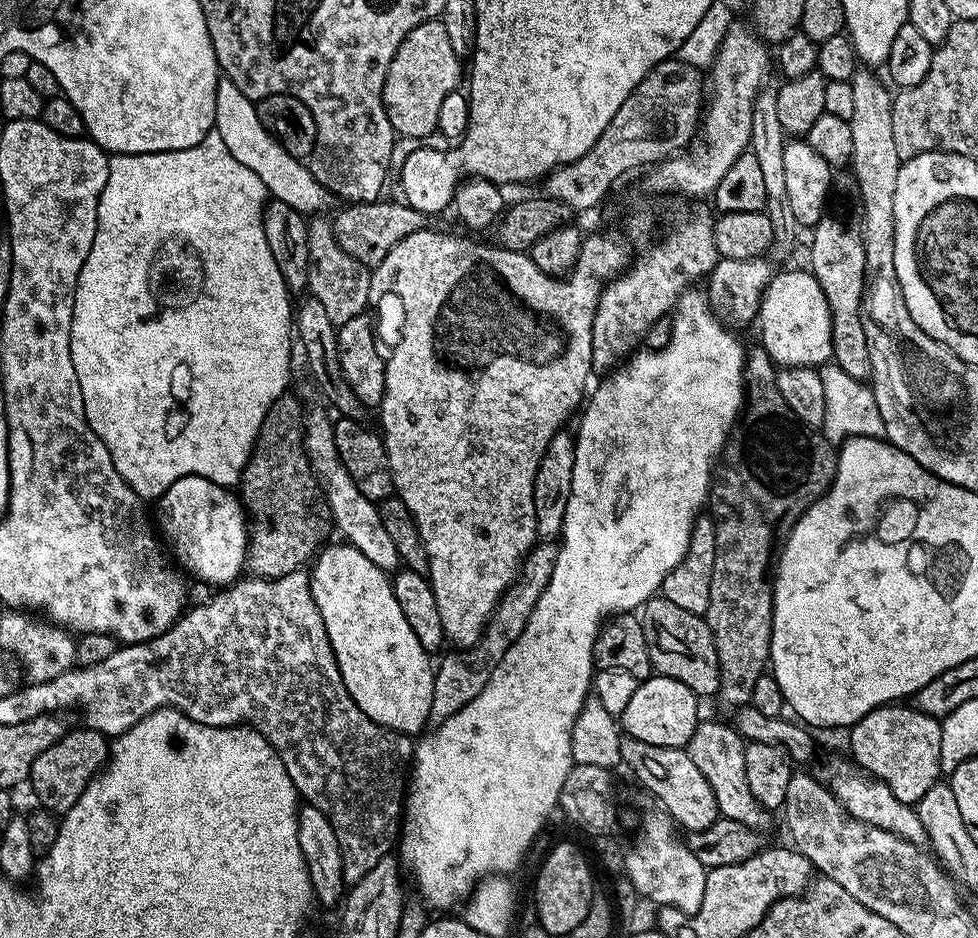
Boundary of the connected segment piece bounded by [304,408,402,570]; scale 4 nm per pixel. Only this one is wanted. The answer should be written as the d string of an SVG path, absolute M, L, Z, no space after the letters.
M316 408L307 413L304 425L304 448L308 452L308 459L312 462L312 470L316 473L320 487L324 490L324 497L330 506L332 522L337 533L341 532L347 543L354 545L374 566L385 570L396 570L401 567L402 561L398 554L398 546L394 546L394 538L386 534L386 526L382 526L380 509L377 501L366 498L358 486L354 486L354 478L342 466L338 458L338 450L334 442L333 421L322 409Z

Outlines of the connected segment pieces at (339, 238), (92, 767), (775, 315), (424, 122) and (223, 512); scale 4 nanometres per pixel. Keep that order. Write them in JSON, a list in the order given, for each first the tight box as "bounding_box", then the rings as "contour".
[{"bounding_box":[331,198,426,270],"contour":[[[381,198],[369,204],[349,203],[337,216],[331,217],[331,222],[338,246],[342,246],[350,258],[358,258],[358,262],[371,270],[380,265],[382,258],[386,258],[402,238],[426,227],[426,216],[403,202],[391,204],[388,198]]]},{"bounding_box":[30,726,109,814],"contour":[[[80,726],[80,728],[74,729],[73,732],[72,729],[65,731],[64,736],[58,738],[58,742],[54,742],[54,746],[50,746],[50,750],[42,750],[42,754],[38,754],[38,758],[34,758],[30,785],[32,784],[32,792],[36,795],[37,802],[40,803],[37,805],[53,814],[69,812],[74,806],[74,802],[78,802],[78,798],[82,798],[88,783],[103,769],[109,755],[109,737],[104,736],[99,730]]]},{"bounding_box":[757,270,832,367],"contour":[[[788,270],[775,273],[771,285],[764,289],[760,311],[757,312],[760,324],[761,347],[764,347],[773,363],[779,367],[821,367],[832,357],[832,319],[824,292],[811,271]]]},{"bounding_box":[383,19,462,140],"contour":[[[443,19],[416,24],[399,44],[383,84],[383,106],[399,137],[425,140],[438,130],[438,113],[446,94],[459,87],[462,60],[450,44]]]},{"bounding_box":[158,476,250,586],"contour":[[[183,476],[160,495],[158,507],[159,531],[162,536],[164,531],[163,539],[166,544],[168,539],[167,547],[175,563],[189,577],[197,576],[208,584],[228,586],[245,571],[250,521],[239,495],[231,487],[210,482],[210,478]]]}]

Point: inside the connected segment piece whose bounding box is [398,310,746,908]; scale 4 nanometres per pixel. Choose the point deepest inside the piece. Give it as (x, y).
(482, 784)

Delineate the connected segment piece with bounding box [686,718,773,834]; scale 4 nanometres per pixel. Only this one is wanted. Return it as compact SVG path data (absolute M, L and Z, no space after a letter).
M704 718L694 730L686 751L690 758L694 758L694 766L702 770L706 782L710 782L710 790L714 790L714 798L718 802L721 817L742 822L742 826L750 826L754 831L764 834L772 824L773 813L760 805L746 782L745 747L744 737L731 723L723 724L720 720Z

